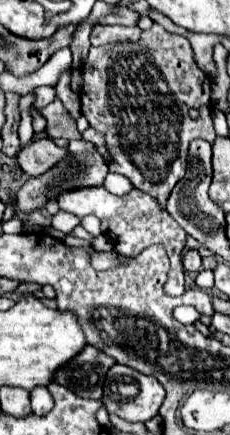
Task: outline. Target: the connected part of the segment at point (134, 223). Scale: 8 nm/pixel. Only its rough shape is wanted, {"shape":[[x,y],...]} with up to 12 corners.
{"shape":[[135,188],[63,192],[59,208],[101,220],[119,256],[151,244],[171,260],[163,288],[185,292],[187,234]]}

